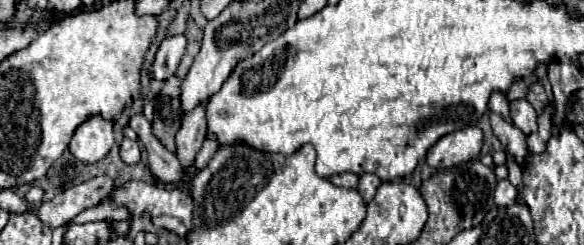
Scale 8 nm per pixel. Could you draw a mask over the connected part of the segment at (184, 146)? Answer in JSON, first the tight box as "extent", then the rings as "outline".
{"extent":[175,104,207,180],"outline":[[[199,104],[189,114],[185,114],[185,118],[181,122],[181,128],[175,136],[175,146],[177,146],[175,156],[181,160],[181,164],[185,164],[183,180],[189,180],[187,168],[193,164],[197,152],[201,150],[201,144],[205,140],[205,132],[207,132],[205,104]]]}

